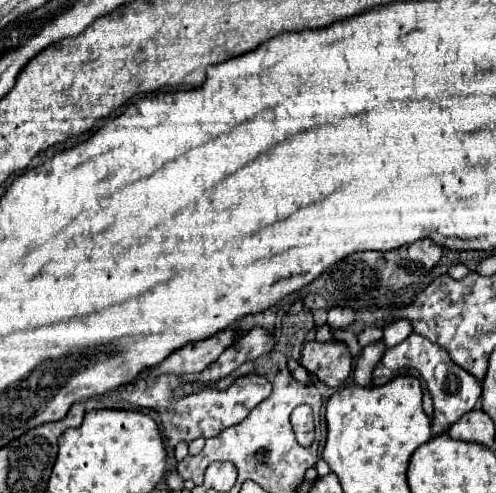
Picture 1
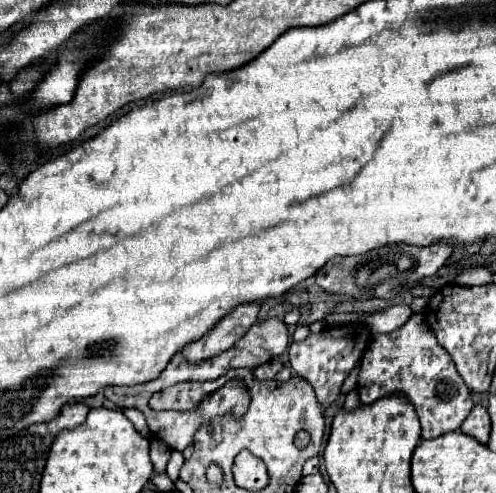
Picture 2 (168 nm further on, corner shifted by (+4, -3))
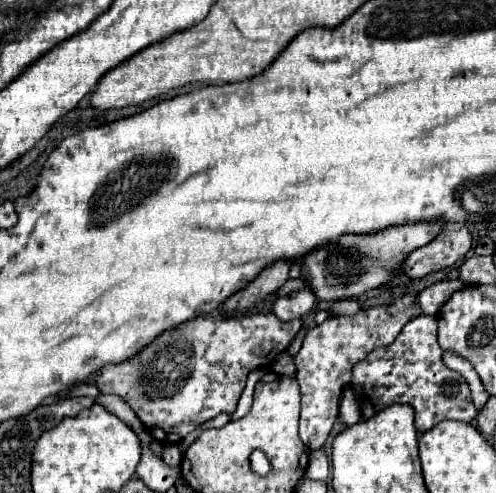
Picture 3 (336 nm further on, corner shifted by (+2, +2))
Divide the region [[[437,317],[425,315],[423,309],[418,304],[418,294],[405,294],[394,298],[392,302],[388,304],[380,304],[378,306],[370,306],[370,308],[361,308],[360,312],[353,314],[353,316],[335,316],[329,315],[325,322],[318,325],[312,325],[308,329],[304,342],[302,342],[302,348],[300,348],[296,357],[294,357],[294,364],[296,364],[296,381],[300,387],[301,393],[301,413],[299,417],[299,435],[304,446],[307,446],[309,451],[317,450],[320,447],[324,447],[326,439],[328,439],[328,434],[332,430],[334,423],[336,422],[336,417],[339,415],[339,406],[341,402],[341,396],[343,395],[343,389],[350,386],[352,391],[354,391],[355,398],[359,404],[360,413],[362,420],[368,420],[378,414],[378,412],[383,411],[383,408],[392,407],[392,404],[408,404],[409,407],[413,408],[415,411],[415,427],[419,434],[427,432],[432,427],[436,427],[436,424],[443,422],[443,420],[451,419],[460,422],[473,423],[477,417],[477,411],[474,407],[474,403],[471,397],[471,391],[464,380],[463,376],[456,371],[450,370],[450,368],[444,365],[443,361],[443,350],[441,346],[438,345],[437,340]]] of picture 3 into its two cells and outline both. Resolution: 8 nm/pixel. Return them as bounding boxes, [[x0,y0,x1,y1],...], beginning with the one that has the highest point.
[[293,293,423,451],[350,315,477,434]]

